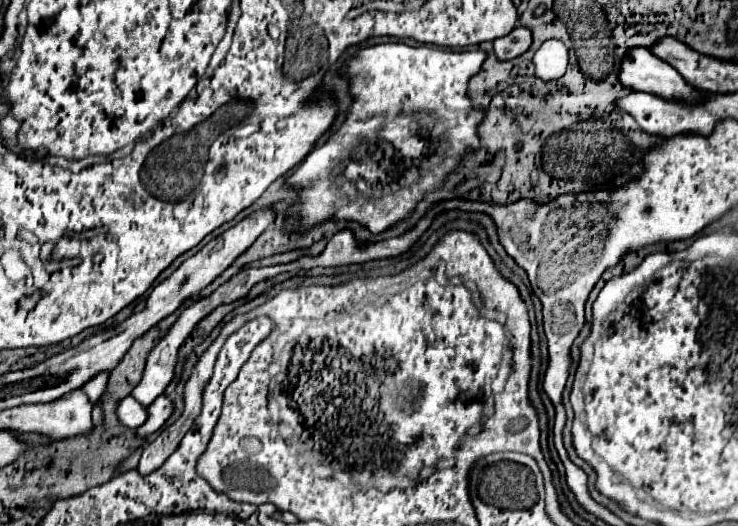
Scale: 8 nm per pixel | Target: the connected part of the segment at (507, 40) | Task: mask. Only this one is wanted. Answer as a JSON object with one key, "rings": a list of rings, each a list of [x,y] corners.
{"rings":[[[515,28],[511,34],[497,38],[493,42],[495,48],[495,56],[505,62],[505,60],[513,60],[515,56],[523,54],[527,48],[531,46],[531,32],[527,28]]]}

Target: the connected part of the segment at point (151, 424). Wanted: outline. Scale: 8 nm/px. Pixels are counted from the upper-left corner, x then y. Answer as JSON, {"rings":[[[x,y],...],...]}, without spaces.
{"rings":[[[159,396],[155,402],[151,402],[147,406],[147,420],[139,428],[135,428],[135,434],[149,436],[149,434],[157,432],[165,424],[165,420],[171,416],[171,410],[173,410],[171,400],[165,396]]]}

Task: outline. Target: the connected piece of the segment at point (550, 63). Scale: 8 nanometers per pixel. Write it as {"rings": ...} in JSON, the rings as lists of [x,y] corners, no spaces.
{"rings":[[[547,40],[533,56],[535,76],[541,80],[557,80],[567,68],[567,48],[561,40]]]}

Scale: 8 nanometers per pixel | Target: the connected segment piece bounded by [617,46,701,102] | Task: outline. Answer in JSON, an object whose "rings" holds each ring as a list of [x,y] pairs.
{"rings":[[[641,46],[627,50],[617,80],[625,88],[645,90],[663,98],[697,102],[701,96],[677,70]]]}

